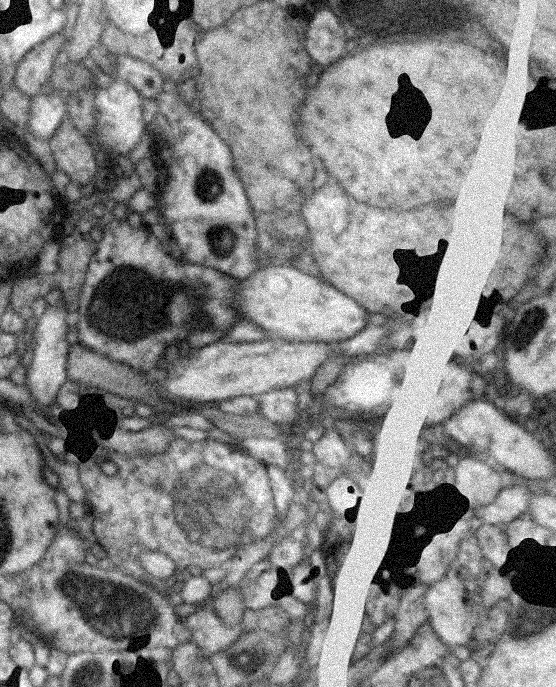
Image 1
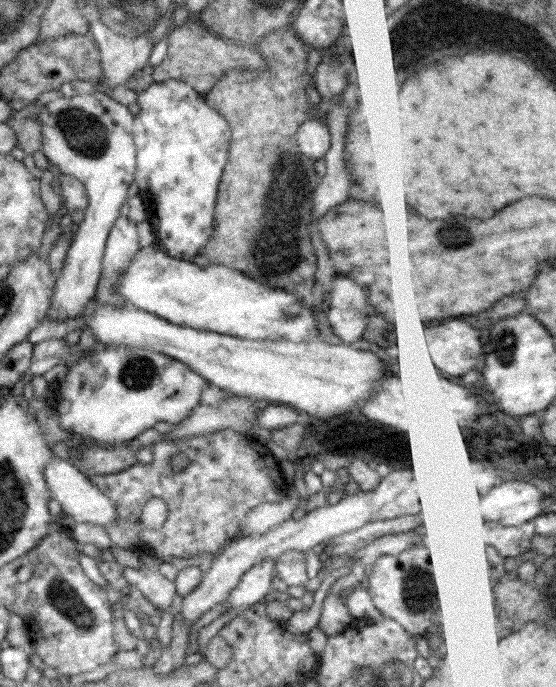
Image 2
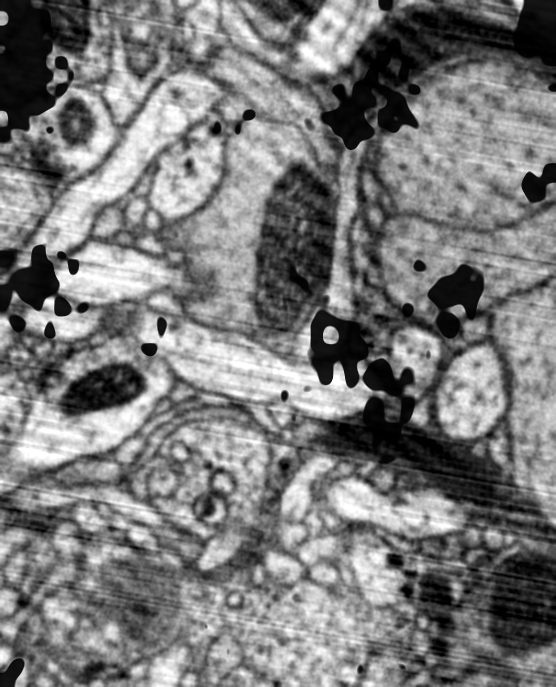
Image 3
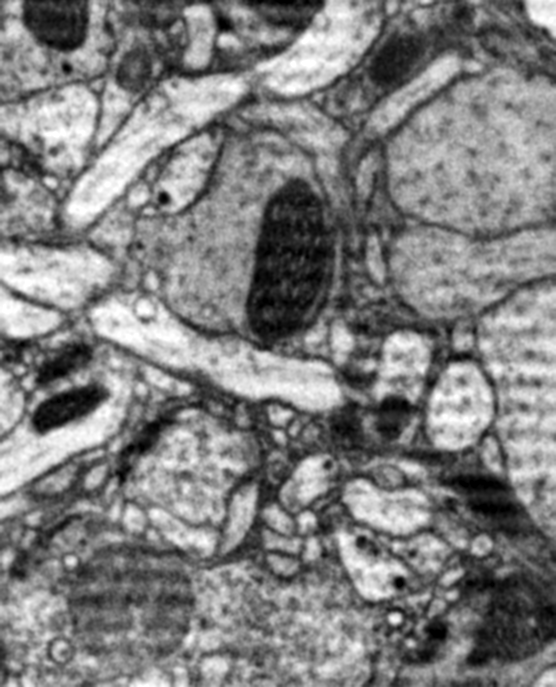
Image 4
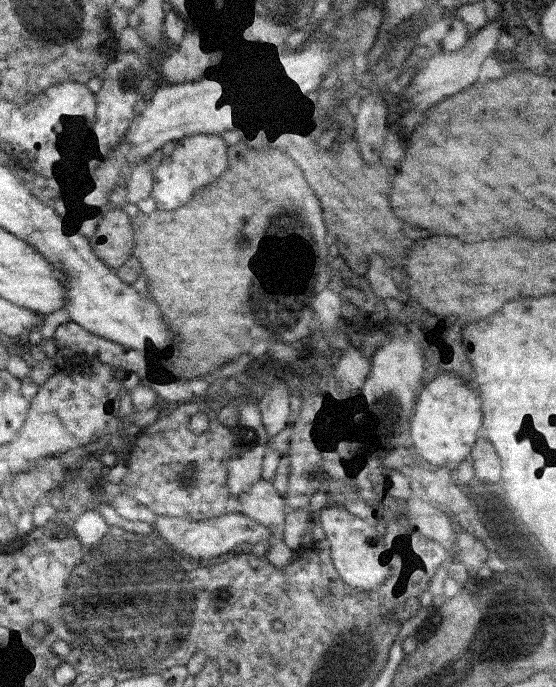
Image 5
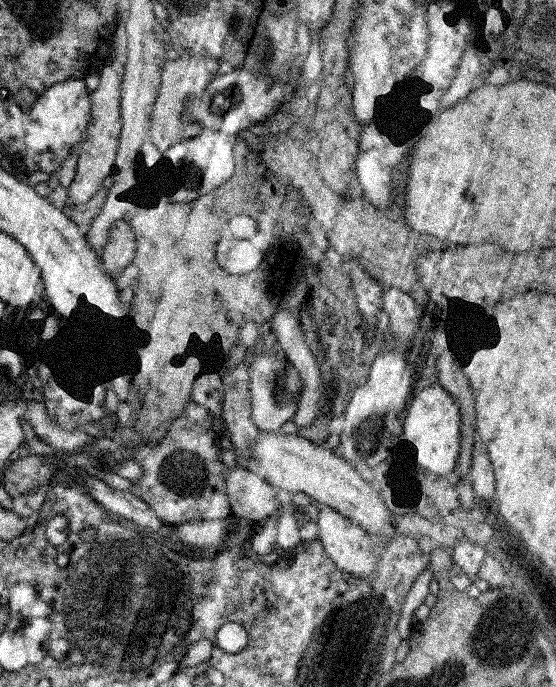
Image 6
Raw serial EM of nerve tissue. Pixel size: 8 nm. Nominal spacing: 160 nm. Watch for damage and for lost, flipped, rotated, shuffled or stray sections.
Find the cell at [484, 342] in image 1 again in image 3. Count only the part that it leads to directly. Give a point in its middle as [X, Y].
[416, 354]

